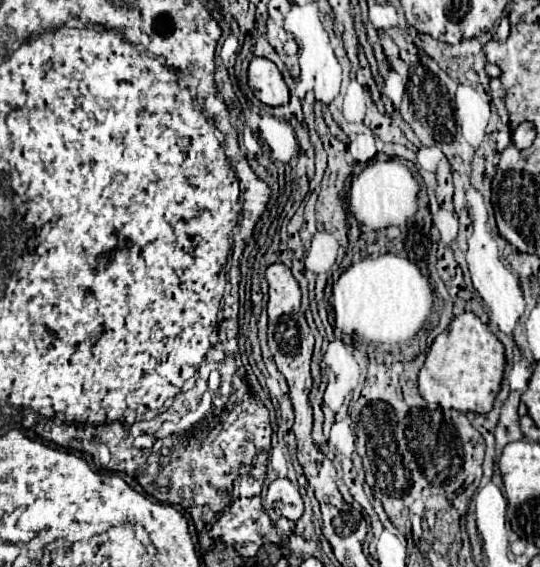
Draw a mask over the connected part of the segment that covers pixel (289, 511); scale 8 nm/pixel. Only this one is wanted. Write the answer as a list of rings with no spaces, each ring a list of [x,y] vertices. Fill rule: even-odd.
[[[282,478],[274,480],[268,486],[266,500],[272,504],[272,508],[278,514],[282,514],[288,520],[298,520],[304,512],[304,502],[298,492],[298,486],[292,484],[290,480],[282,480]]]

